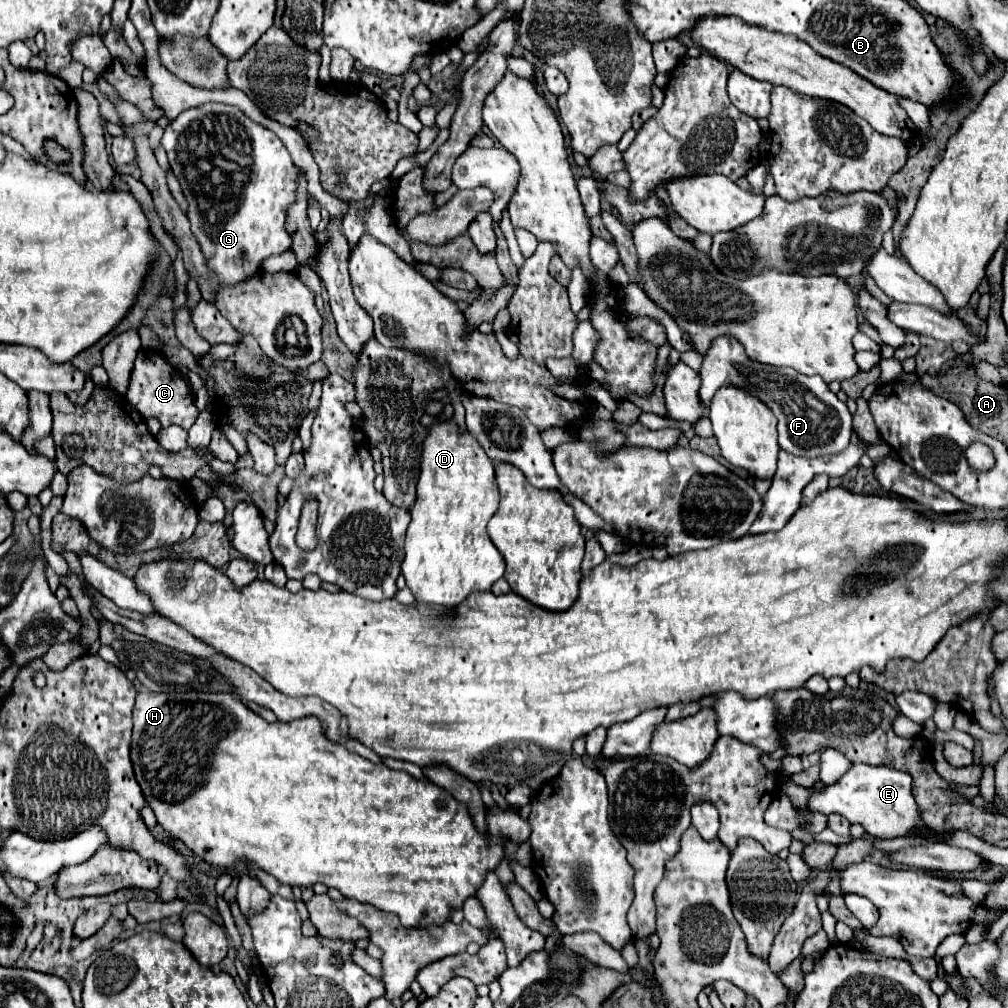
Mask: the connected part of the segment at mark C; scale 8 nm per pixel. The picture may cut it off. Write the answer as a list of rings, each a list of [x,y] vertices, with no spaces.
[[[150,350],[138,352],[136,364],[132,370],[132,378],[130,378],[130,388],[126,392],[126,400],[142,416],[156,416],[160,420],[162,428],[176,424],[176,426],[188,430],[198,416],[198,408],[194,406],[192,390],[190,390],[188,382],[184,380],[182,372],[178,368],[174,368],[172,364],[168,364],[158,350],[156,352],[150,352]]]

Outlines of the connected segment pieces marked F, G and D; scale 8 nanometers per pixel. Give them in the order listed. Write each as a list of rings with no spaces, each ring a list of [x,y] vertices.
[[[718,336],[712,340],[699,370],[701,376],[700,398],[704,410],[708,410],[714,392],[724,384],[734,384],[750,394],[758,396],[778,418],[778,442],[780,448],[796,456],[826,456],[838,454],[850,444],[852,414],[846,404],[828,390],[828,384],[820,376],[802,376],[792,368],[764,366],[750,360],[744,346],[734,336]]]
[[[208,102],[180,114],[166,128],[162,146],[188,200],[186,216],[192,236],[198,240],[206,264],[218,276],[220,286],[236,286],[252,278],[270,256],[290,250],[292,236],[286,230],[286,214],[296,204],[296,182],[300,168],[292,162],[282,140],[268,128],[252,122],[242,110],[228,104]]]
[[[452,418],[436,420],[428,426],[428,436],[422,442],[420,478],[416,486],[416,502],[410,508],[412,520],[406,532],[406,556],[402,562],[402,574],[418,602],[454,608],[468,594],[476,590],[490,590],[492,584],[502,578],[504,560],[486,534],[486,524],[496,512],[500,500],[494,474],[494,464],[490,462],[478,440],[468,430],[460,430],[460,426]]]

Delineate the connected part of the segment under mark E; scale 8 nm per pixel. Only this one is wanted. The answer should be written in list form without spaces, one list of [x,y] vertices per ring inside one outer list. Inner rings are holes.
[[[852,764],[850,770],[842,776],[840,782],[826,786],[824,790],[816,792],[810,788],[812,796],[808,800],[808,806],[822,814],[840,814],[850,824],[860,824],[870,836],[876,838],[902,838],[912,832],[932,836],[936,840],[944,840],[950,830],[946,832],[934,832],[926,826],[922,820],[922,814],[918,810],[918,804],[912,796],[912,780],[906,772],[898,772],[894,768],[874,768],[868,764]]]

